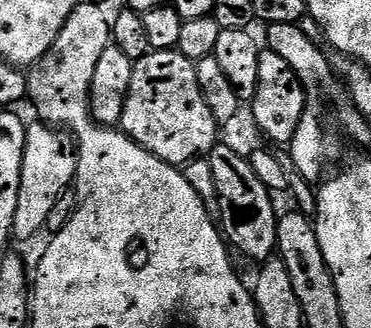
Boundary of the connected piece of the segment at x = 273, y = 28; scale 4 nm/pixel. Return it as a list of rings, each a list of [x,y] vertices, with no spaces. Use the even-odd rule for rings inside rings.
[[[271,23],[265,28],[266,43],[269,50],[280,53],[288,65],[292,65],[292,73],[302,82],[302,88],[306,90],[306,111],[302,114],[300,125],[296,129],[296,137],[288,144],[290,151],[289,162],[294,162],[293,170],[303,175],[306,179],[323,178],[322,175],[322,142],[326,139],[326,131],[322,128],[322,102],[325,99],[334,99],[340,91],[340,80],[334,73],[327,52],[321,51],[308,36],[302,32],[303,28],[296,23]]]

